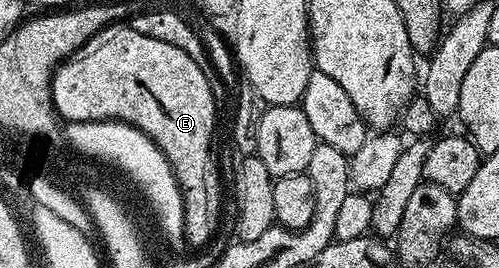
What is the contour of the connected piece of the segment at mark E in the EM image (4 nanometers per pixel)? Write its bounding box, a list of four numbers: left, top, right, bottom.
[53,23,221,247]

